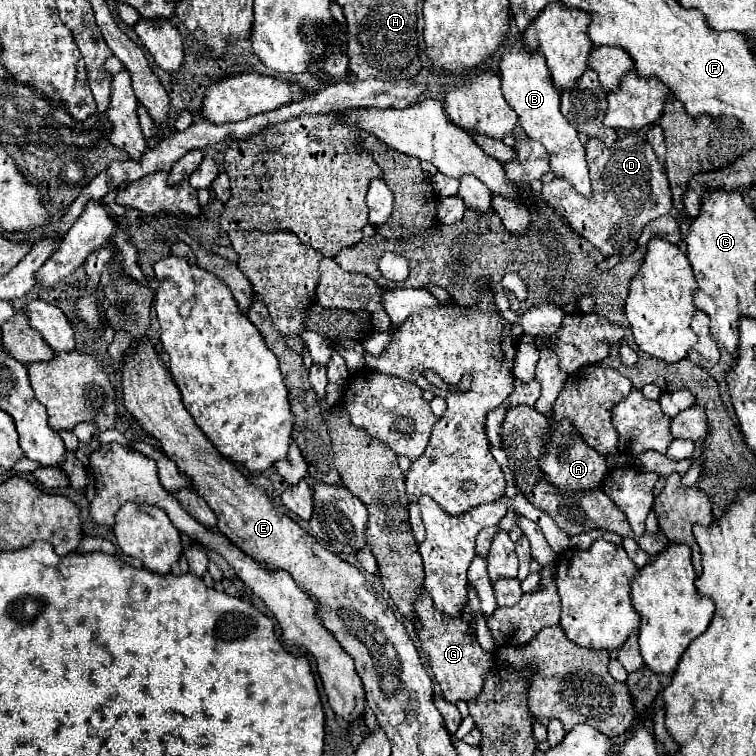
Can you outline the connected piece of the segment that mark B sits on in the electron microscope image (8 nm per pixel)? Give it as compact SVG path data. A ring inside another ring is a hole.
M523 37L511 45L505 45L505 49L501 51L499 77L501 77L503 97L519 115L519 123L527 133L527 137L543 143L545 149L549 151L553 173L573 183L573 187L587 197L591 193L591 183L589 183L589 169L585 161L585 147L577 139L575 127L571 127L571 123L567 123L567 119L559 111L559 91L553 87L543 55L539 55L539 51L531 51L531 49L527 51Z

